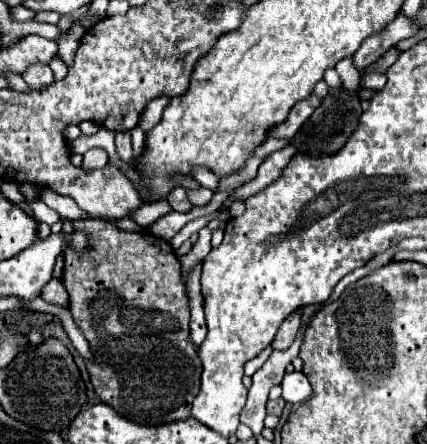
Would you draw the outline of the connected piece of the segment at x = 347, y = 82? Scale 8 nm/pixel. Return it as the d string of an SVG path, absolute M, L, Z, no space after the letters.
M346 57L335 66L340 75L343 87L348 91L356 91L359 88L360 75L352 63L351 57Z

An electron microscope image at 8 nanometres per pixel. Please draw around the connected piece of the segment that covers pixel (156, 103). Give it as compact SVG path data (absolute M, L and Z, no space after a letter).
M158 97L158 99L154 99L154 101L150 101L148 103L148 107L146 107L146 111L142 113L142 119L140 119L140 129L142 131L150 131L158 121L160 121L160 117L162 117L162 111L164 111L164 107L170 103L170 99L168 97Z

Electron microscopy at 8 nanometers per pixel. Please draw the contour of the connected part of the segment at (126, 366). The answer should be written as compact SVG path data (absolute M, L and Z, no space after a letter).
M98 219L86 221L94 223L94 229L84 229L82 233L90 233L94 241L90 241L90 249L86 249L86 253L74 253L74 249L66 249L62 283L70 295L72 317L86 335L96 357L92 363L88 363L96 395L126 419L142 425L188 419L190 405L200 389L202 361L198 357L198 347L190 339L188 295L174 249L168 241L150 233L122 231L108 221Z

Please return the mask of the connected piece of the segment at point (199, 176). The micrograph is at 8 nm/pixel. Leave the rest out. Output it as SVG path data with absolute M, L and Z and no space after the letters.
M196 167L194 173L192 173L192 177L194 177L202 187L208 187L208 189L212 189L212 191L218 191L218 183L220 183L220 179L218 179L218 175L210 173L208 169L204 169L204 167Z

